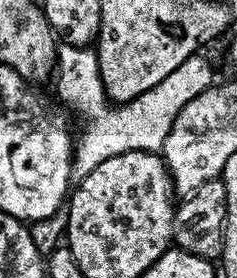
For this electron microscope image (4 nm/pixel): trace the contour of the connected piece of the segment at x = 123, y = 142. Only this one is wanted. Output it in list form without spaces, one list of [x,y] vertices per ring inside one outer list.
[[[65,43],[58,45],[56,81],[57,77],[57,100],[67,110],[73,111],[75,109],[82,116],[83,121],[82,134],[79,132],[74,142],[74,166],[70,172],[71,178],[75,182],[83,181],[91,171],[100,167],[100,163],[104,163],[104,159],[112,159],[112,155],[124,155],[128,151],[152,153],[161,150],[168,131],[172,131],[172,123],[176,119],[176,115],[180,115],[183,107],[192,103],[192,99],[196,99],[196,95],[200,95],[205,89],[211,88],[212,82],[215,80],[209,63],[202,58],[202,55],[195,55],[184,59],[184,63],[180,63],[180,67],[176,67],[176,71],[172,71],[172,75],[168,75],[168,79],[160,79],[160,83],[156,83],[156,87],[152,87],[152,91],[144,91],[136,99],[121,102],[115,107],[110,98],[107,97],[104,91],[104,83],[100,79],[97,52],[85,45],[67,45]]]

